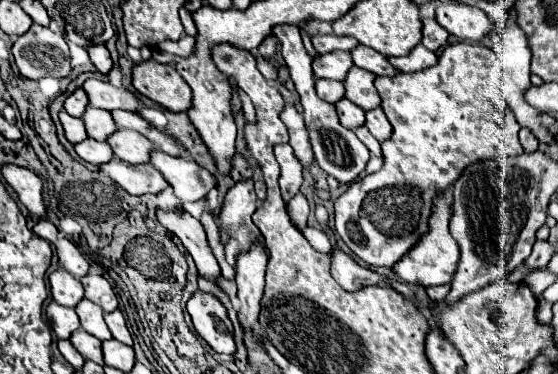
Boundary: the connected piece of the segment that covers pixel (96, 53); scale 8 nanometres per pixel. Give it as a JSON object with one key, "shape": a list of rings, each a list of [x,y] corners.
{"shape":[[[96,45],[96,47],[90,47],[88,49],[90,53],[90,59],[92,63],[96,65],[96,69],[102,73],[102,75],[108,75],[110,69],[112,69],[112,59],[110,59],[110,53],[104,45]]]}

